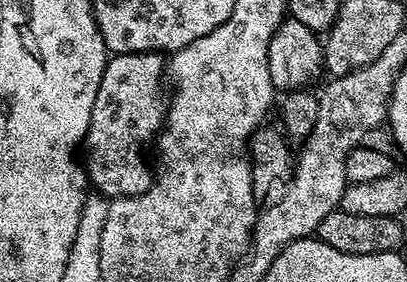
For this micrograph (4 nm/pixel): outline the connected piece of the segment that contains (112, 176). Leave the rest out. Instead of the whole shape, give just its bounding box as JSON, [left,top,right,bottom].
[85,52,169,199]

